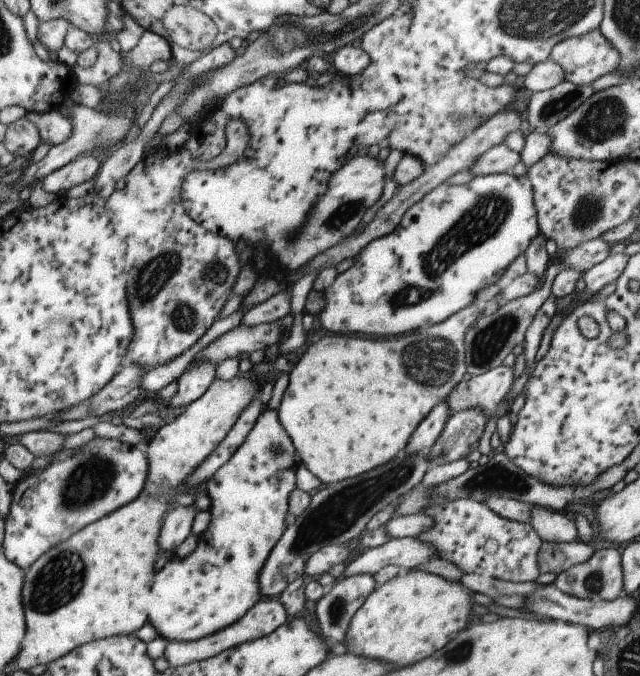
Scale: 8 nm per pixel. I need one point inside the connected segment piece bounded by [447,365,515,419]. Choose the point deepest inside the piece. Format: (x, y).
(484, 391)

